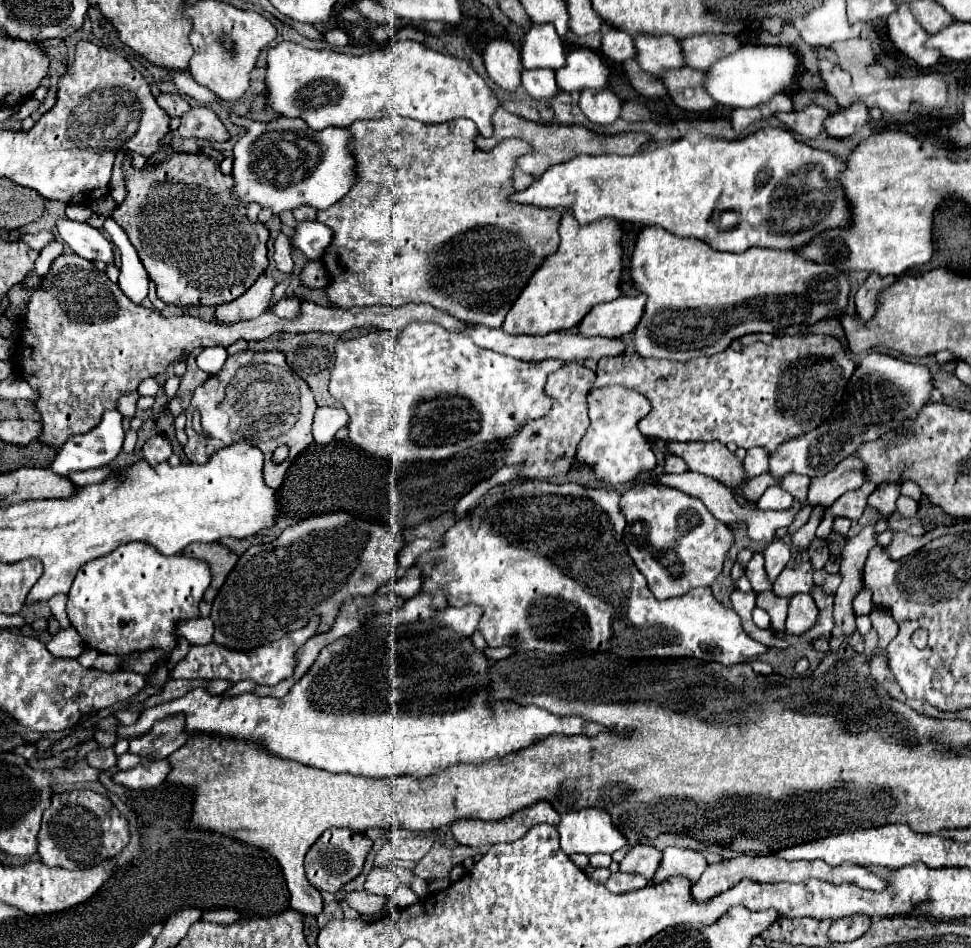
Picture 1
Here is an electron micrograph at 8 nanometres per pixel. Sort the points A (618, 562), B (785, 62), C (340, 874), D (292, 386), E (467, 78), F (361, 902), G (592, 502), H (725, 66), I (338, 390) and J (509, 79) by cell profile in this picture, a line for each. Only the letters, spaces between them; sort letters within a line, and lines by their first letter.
A G
B H
C
D
E
F
I
J

